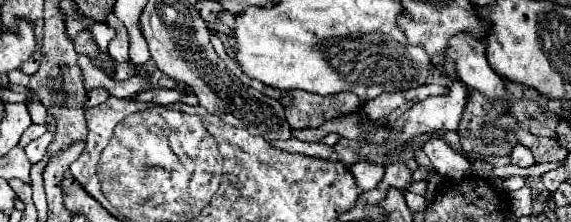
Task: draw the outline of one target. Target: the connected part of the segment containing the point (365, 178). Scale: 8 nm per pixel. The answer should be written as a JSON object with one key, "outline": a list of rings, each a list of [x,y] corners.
{"outline":[[[357,161],[351,165],[351,173],[353,173],[357,185],[363,191],[367,191],[367,189],[373,189],[379,185],[379,181],[383,177],[383,167],[369,163],[369,161]]]}

